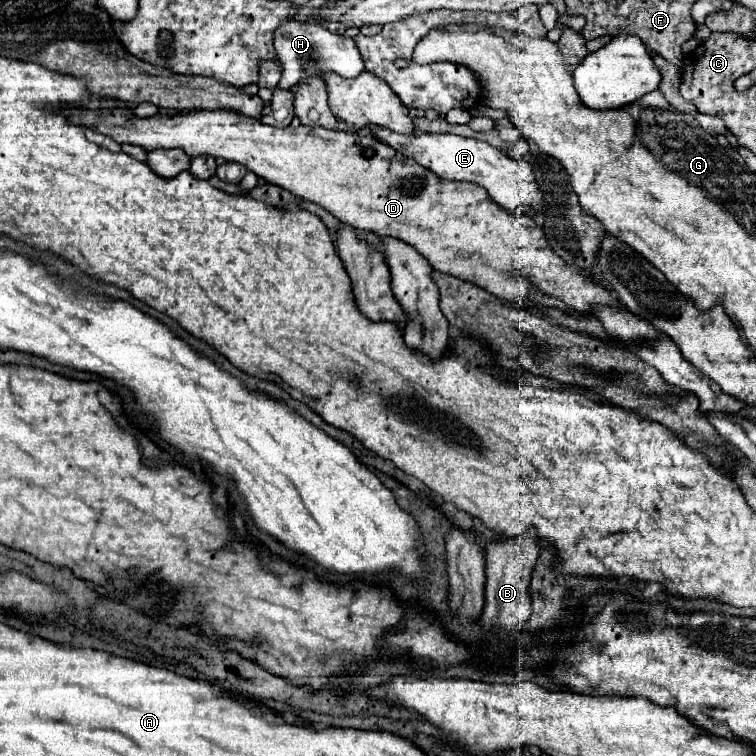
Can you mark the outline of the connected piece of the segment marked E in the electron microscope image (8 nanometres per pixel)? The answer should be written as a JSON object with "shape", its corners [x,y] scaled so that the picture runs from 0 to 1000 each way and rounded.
{"shape":[[[487,167],[484,169],[492,180],[497,180],[503,188],[519,193],[524,201],[548,209],[561,222],[571,225],[574,230],[590,235],[590,238],[616,238],[638,246],[648,262],[669,275],[677,283],[709,283],[720,278],[720,259],[706,238],[704,220],[696,212],[675,209],[672,204],[664,204],[659,196],[648,193],[646,188],[630,185],[630,183],[611,183],[603,177],[526,177],[508,167]]]}

